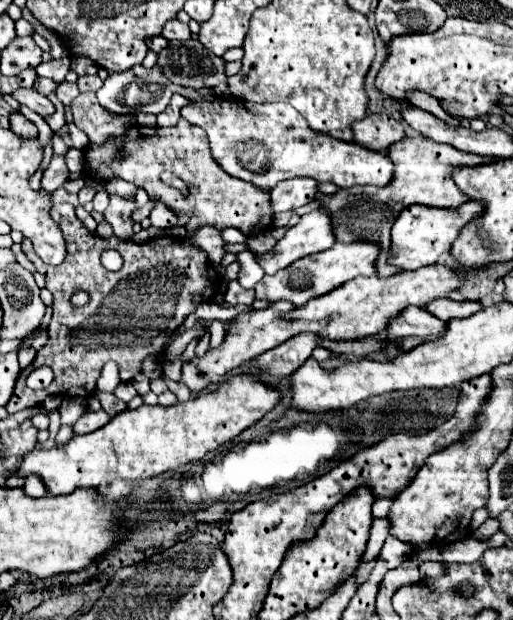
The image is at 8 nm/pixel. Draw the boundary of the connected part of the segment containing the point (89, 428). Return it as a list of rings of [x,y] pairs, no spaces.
[[[86,411],[76,423],[74,423],[74,433],[76,435],[86,435],[92,433],[100,427],[104,427],[110,421],[110,415],[106,411]]]

